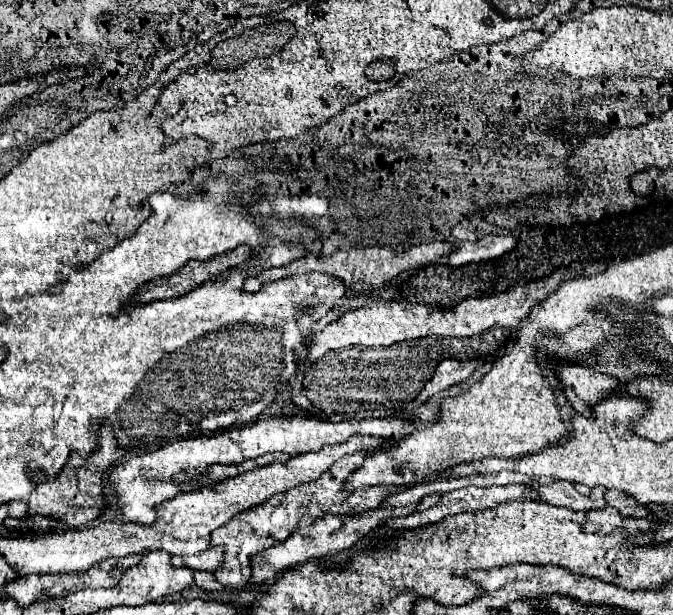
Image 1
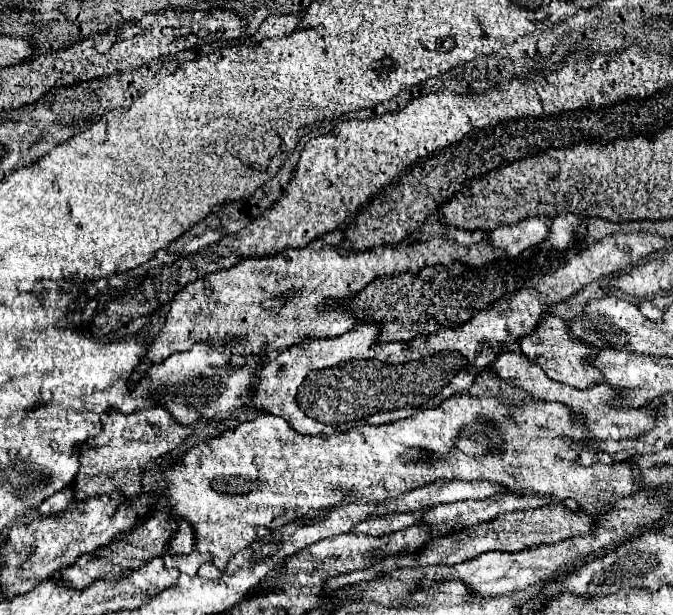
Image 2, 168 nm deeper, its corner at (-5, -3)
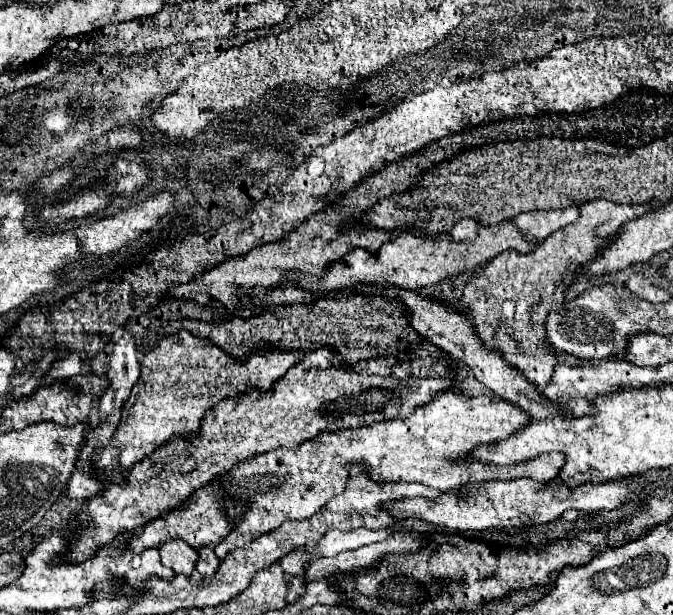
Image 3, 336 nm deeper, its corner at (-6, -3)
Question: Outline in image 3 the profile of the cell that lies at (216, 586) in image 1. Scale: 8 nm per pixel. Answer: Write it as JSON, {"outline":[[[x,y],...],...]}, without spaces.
{"outline":[[[203,546],[197,550],[199,558],[197,558],[197,564],[195,564],[195,570],[201,574],[201,576],[213,576],[221,564],[221,560],[215,556],[213,548],[211,546]]]}

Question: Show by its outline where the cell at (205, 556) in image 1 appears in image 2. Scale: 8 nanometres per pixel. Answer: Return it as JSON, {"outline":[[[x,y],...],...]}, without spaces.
{"outline":[[[195,550],[190,554],[164,554],[162,557],[166,568],[178,568],[182,574],[190,574],[190,576],[194,576],[196,568],[200,568],[205,562],[212,562],[210,554],[201,554]]]}

